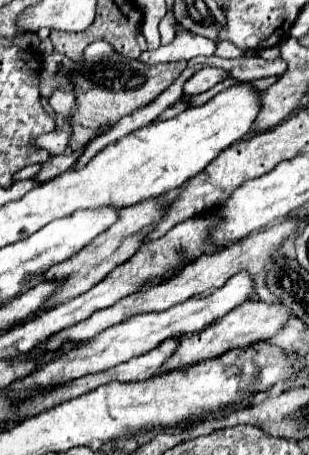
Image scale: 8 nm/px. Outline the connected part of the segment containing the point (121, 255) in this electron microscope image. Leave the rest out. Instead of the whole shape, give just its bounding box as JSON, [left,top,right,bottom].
[45,195,171,303]

